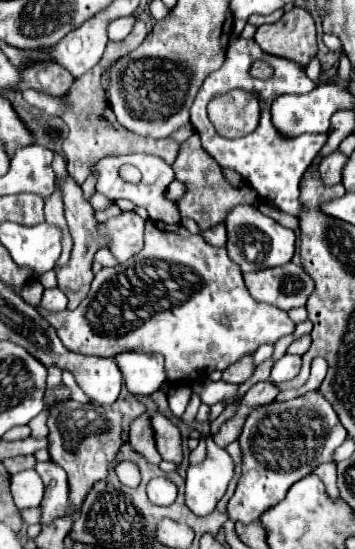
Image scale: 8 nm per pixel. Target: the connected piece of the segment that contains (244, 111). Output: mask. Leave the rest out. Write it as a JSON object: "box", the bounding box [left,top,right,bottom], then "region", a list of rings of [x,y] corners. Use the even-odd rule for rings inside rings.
{"box":[208,89,258,137],"region":[[[232,89],[208,103],[208,117],[222,137],[244,137],[258,127],[258,99],[244,89]]]}

